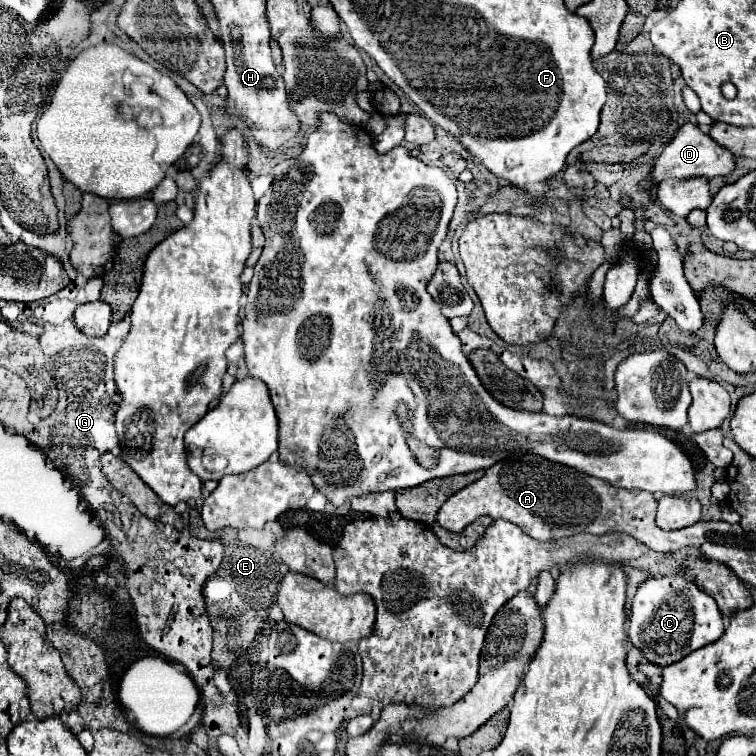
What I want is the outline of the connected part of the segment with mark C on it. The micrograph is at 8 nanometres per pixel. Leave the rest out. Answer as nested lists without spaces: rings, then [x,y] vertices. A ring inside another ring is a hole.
[[[671,576],[661,580],[647,580],[639,586],[631,602],[629,642],[643,652],[647,662],[657,666],[669,666],[683,656],[699,650],[725,632],[723,616],[709,594],[703,594],[693,582],[687,582],[683,576]]]

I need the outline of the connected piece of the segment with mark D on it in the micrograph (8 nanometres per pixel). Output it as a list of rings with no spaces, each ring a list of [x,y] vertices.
[[[683,124],[675,138],[667,144],[667,148],[663,150],[663,154],[657,158],[653,170],[651,170],[651,176],[653,176],[653,184],[655,188],[649,199],[649,203],[654,203],[657,198],[657,189],[659,184],[665,180],[665,178],[679,178],[679,180],[687,180],[687,178],[697,178],[697,176],[703,176],[703,178],[715,178],[715,176],[727,176],[731,174],[735,168],[735,158],[729,150],[723,150],[723,146],[719,146],[715,140],[709,138],[709,134],[701,132],[699,126],[695,124]]]

